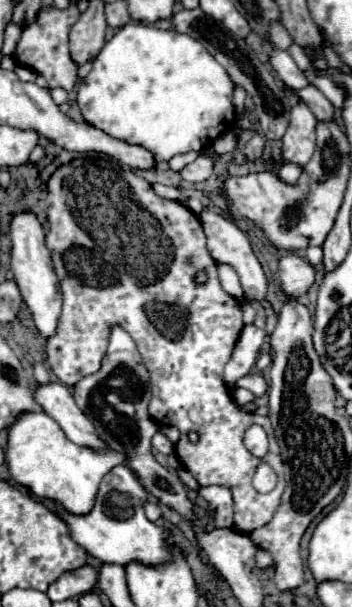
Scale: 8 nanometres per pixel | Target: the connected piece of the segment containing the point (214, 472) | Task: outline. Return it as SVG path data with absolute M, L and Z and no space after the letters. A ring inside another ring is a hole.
M88 155L60 165L48 179L48 223L50 231L46 235L46 247L52 253L64 297L60 325L46 345L48 367L52 373L68 387L76 385L82 377L96 373L106 355L110 327L122 325L136 341L146 369L150 371L150 417L156 419L158 425L174 425L182 433L176 443L176 453L182 465L196 477L200 487L224 485L232 491L234 527L238 531L250 533L266 525L280 505L280 495L286 485L282 457L272 435L270 419L240 411L222 379L224 365L234 351L244 323L240 303L236 305L236 299L230 297L218 281L216 263L206 251L206 237L198 217L182 203L158 197L148 181L138 177L134 171L124 169L108 155ZM82 227L92 227L92 235ZM198 271L206 273L206 285L196 285L194 277ZM254 423L262 425L268 433L270 449L264 459L278 475L278 485L266 495L260 495L252 487L252 477L260 459L244 447L244 431ZM190 431L198 433L196 443L190 443Z

